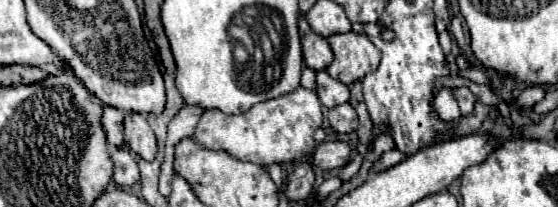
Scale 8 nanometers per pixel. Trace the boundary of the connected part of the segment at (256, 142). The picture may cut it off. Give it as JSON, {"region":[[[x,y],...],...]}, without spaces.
{"region":[[[298,86],[290,94],[258,102],[246,114],[228,116],[220,110],[206,110],[194,130],[194,142],[208,150],[224,150],[232,158],[260,166],[288,164],[314,150],[314,130],[322,126],[320,100],[314,90]]]}

